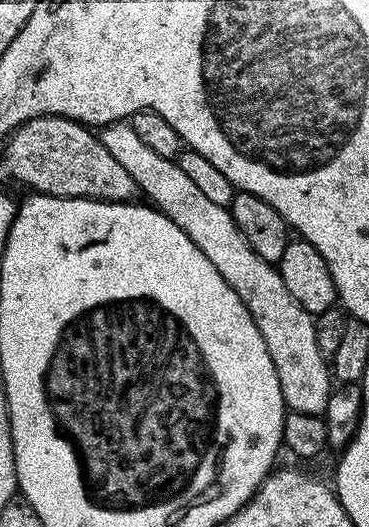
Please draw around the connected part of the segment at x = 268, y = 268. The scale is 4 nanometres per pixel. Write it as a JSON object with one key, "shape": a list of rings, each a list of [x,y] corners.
{"shape":[[[128,123],[104,126],[99,136],[103,147],[107,147],[112,157],[131,174],[131,179],[135,179],[138,190],[146,193],[150,197],[146,198],[186,233],[191,243],[211,259],[211,267],[223,275],[227,287],[239,295],[255,327],[259,327],[263,343],[267,343],[267,355],[271,355],[271,363],[275,363],[275,375],[279,375],[279,387],[286,406],[292,411],[324,414],[331,396],[331,365],[319,351],[319,343],[315,343],[314,314],[295,303],[295,295],[287,291],[280,268],[274,262],[262,259],[251,243],[243,239],[243,231],[239,231],[232,212],[226,206],[206,199],[199,187],[183,175],[176,160],[151,151]]]}

